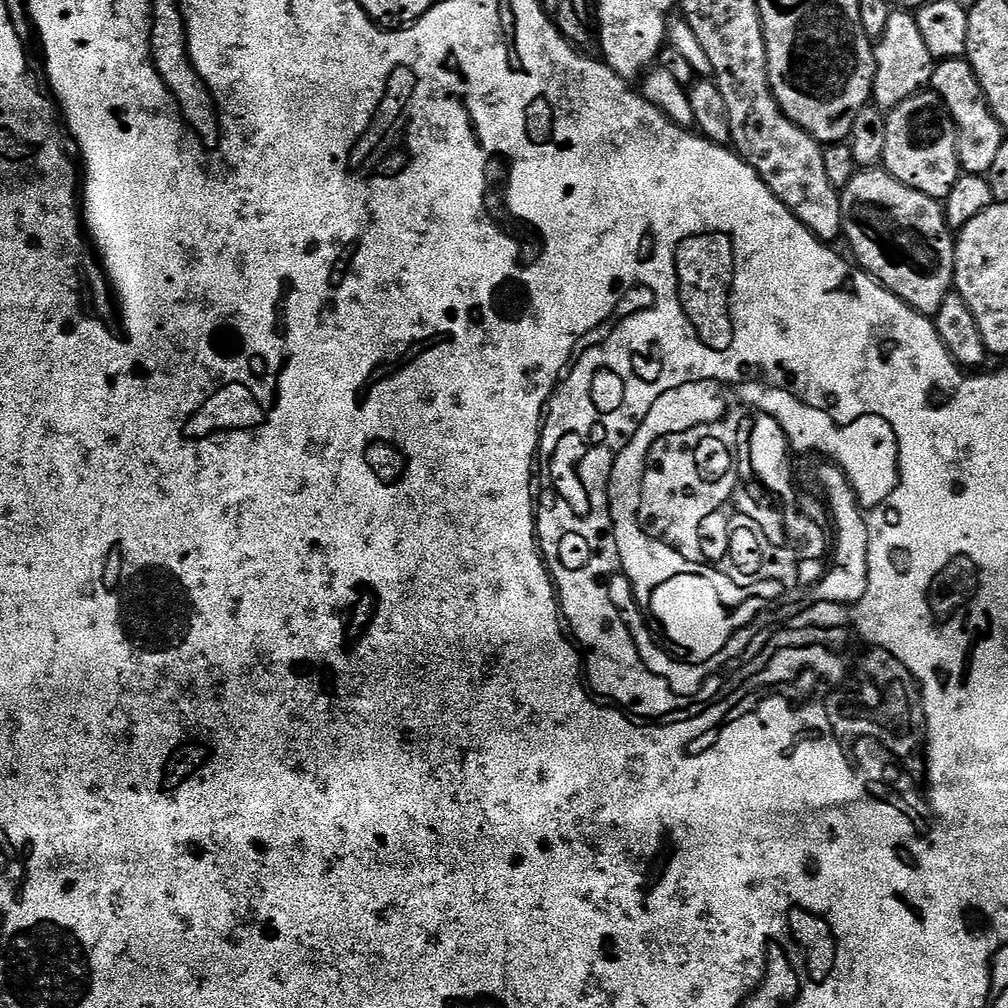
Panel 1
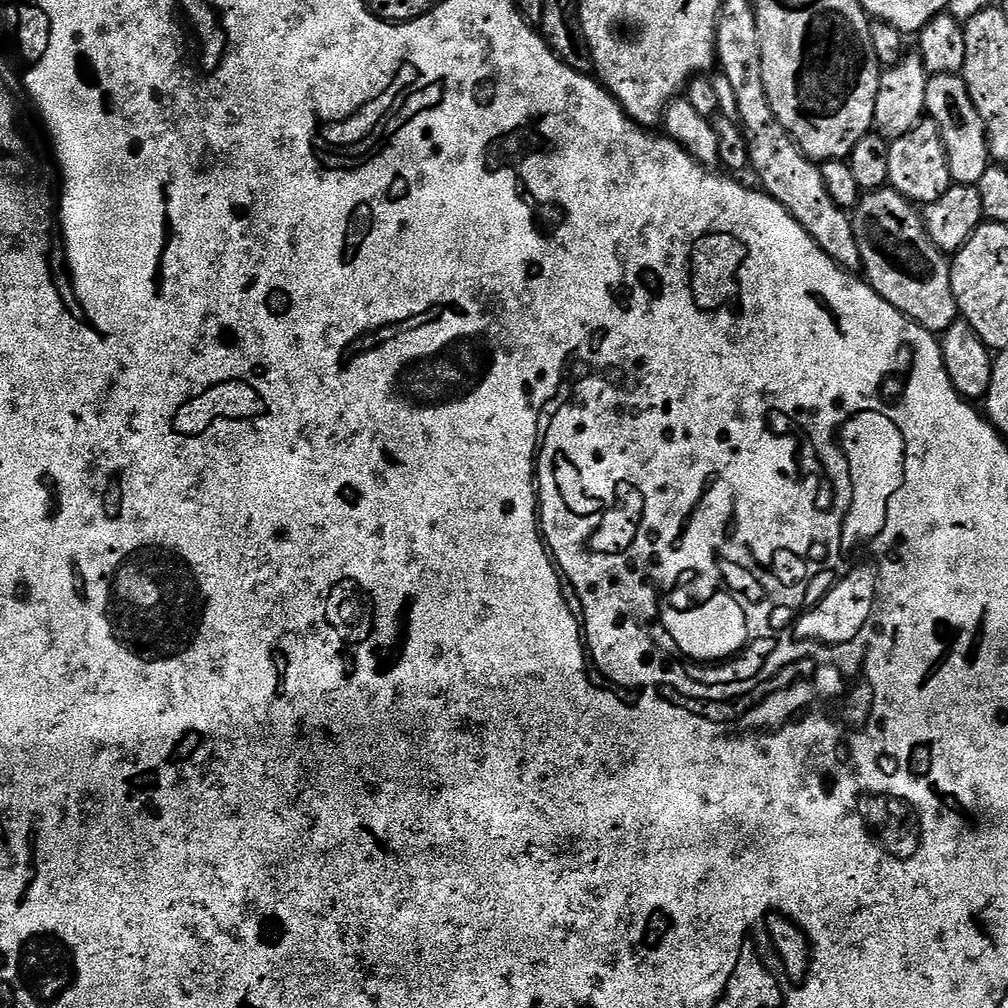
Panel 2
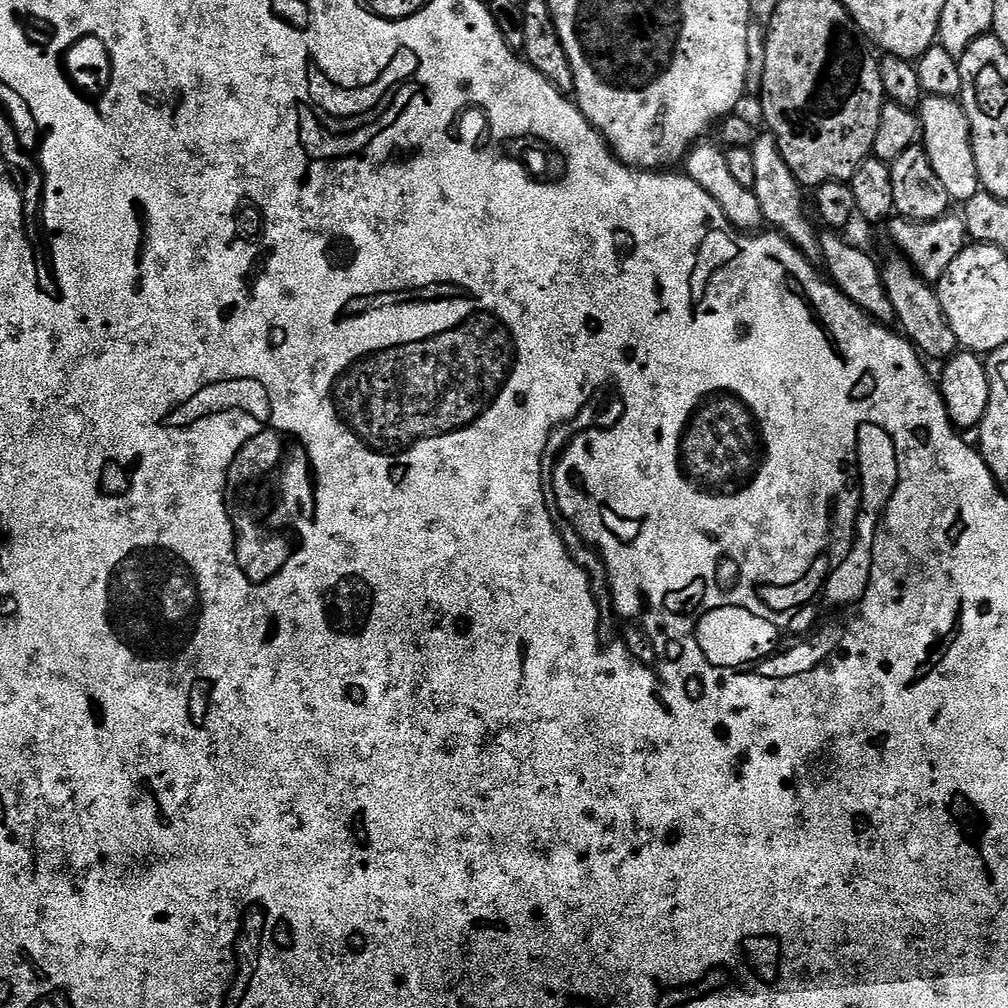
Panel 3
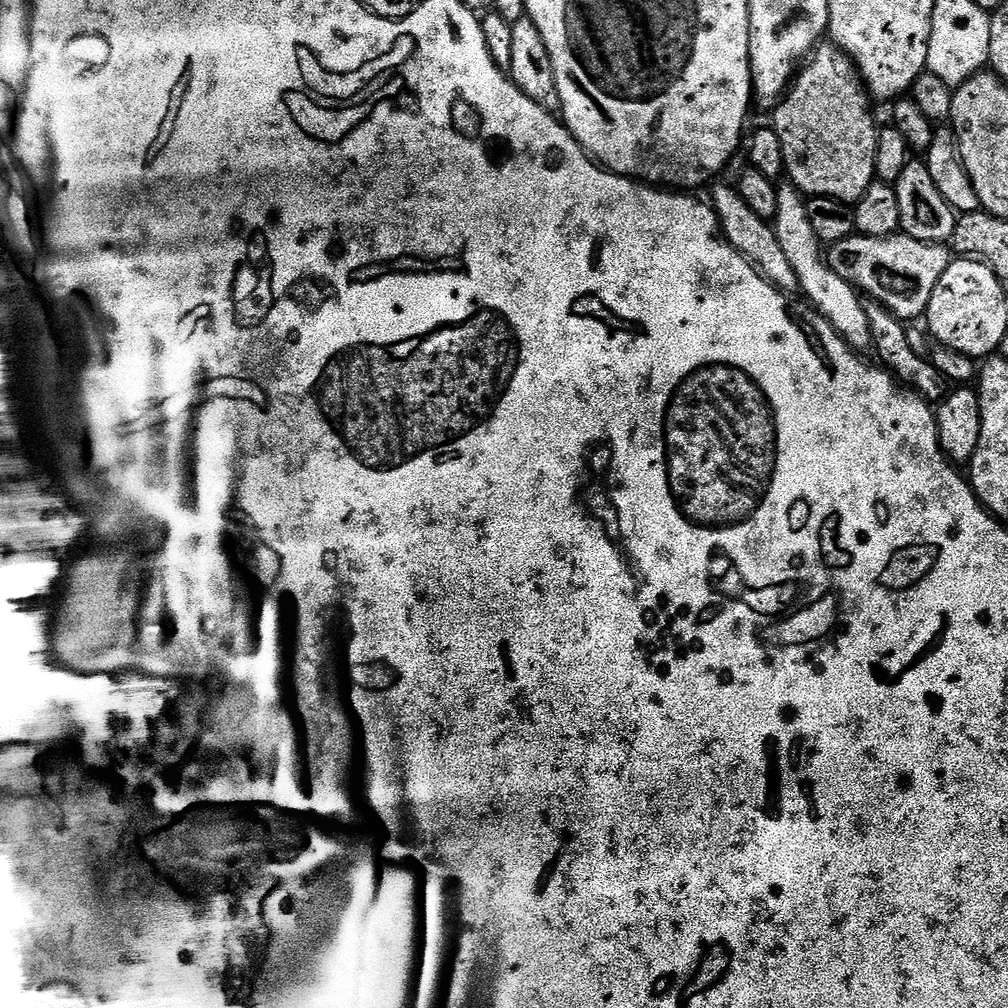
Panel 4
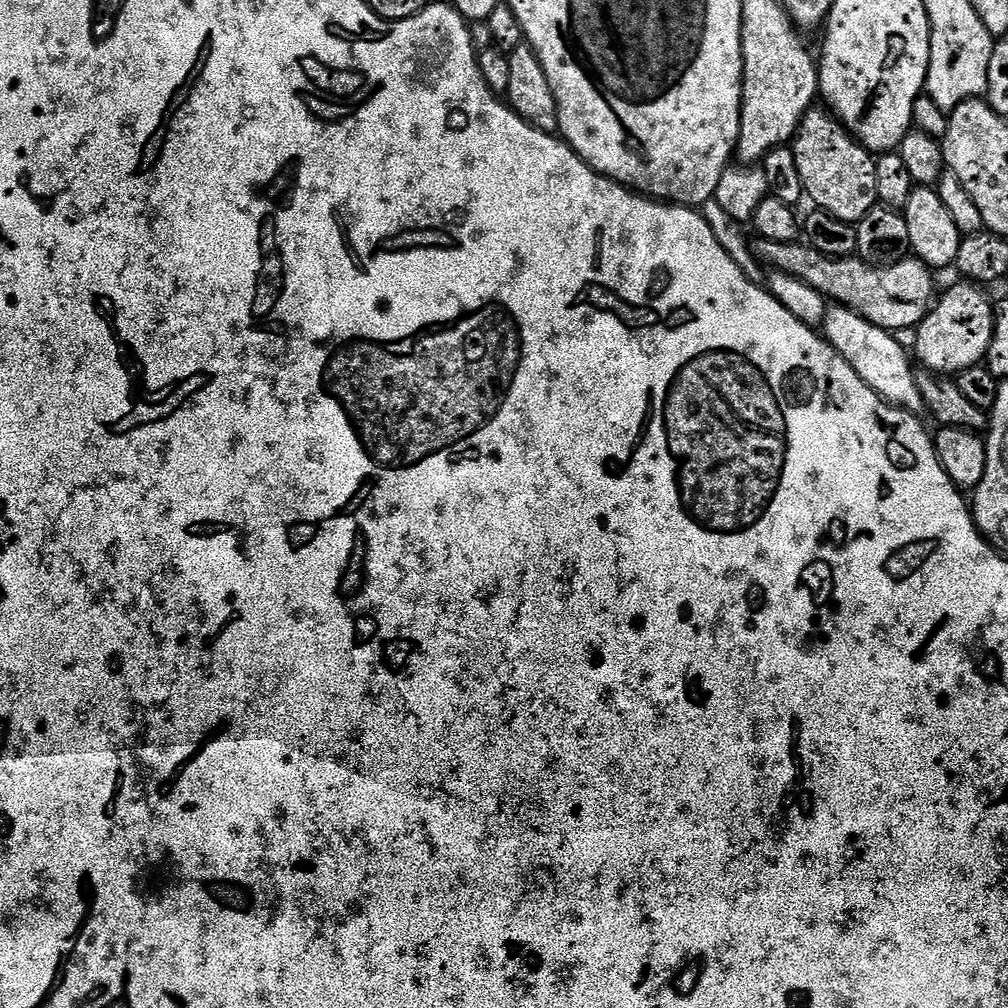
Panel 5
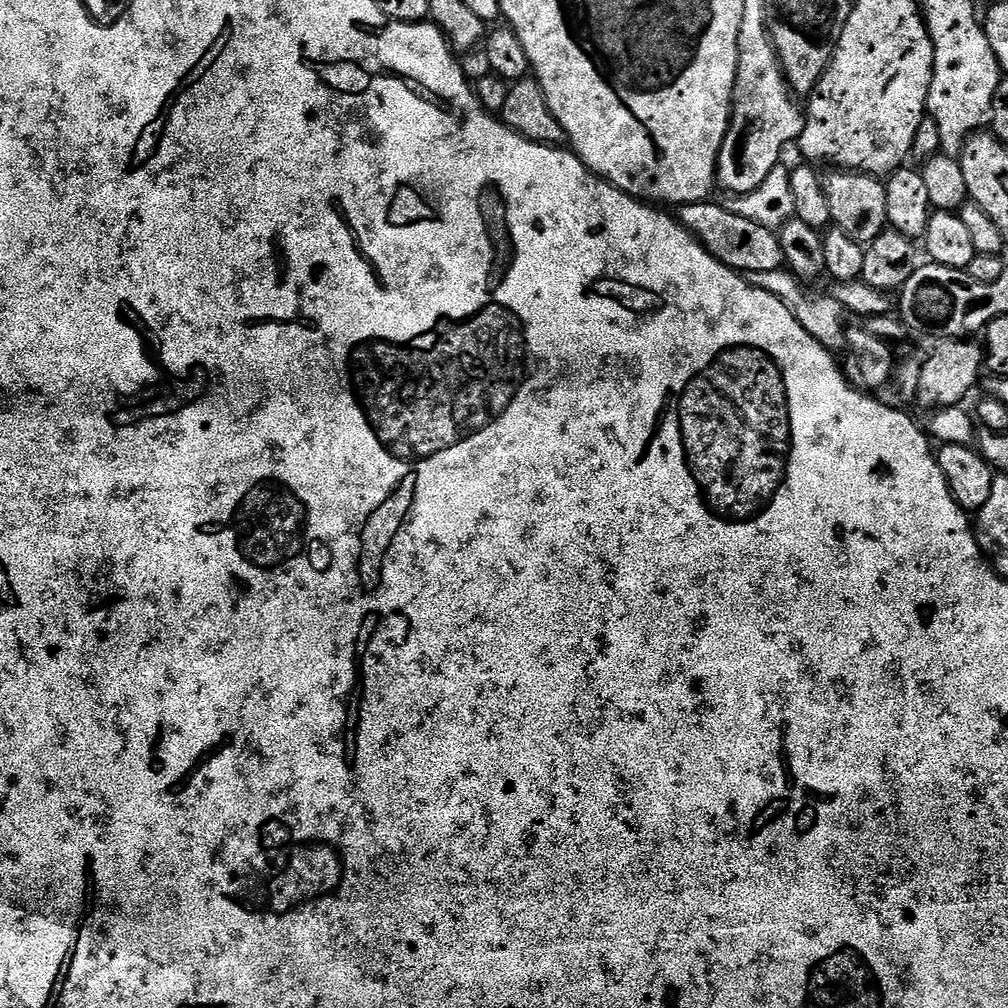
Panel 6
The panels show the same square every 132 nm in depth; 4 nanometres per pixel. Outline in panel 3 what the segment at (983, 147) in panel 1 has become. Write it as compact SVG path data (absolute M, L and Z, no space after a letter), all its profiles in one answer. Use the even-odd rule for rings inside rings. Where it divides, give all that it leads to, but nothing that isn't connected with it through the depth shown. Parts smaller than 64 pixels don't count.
M924 96L918 105L918 115L922 146L930 158L930 166L934 166L934 174L938 174L942 186L946 186L949 201L963 202L974 198L974 194L978 194L982 189L978 166L974 166L970 122L959 99Z

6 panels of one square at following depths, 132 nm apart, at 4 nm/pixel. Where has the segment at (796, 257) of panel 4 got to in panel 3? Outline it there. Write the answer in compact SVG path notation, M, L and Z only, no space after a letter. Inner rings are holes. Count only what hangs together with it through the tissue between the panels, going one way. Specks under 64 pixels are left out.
M769 132L759 133L751 146L752 157L754 158L754 172L755 182L753 184L753 192L761 203L762 214L764 220L775 230L780 232L781 235L787 237L789 241L797 249L799 249L809 259L817 259L820 254L819 235L817 229L814 230L804 206L802 194L804 194L802 186L797 182L793 176L793 172L786 162L781 158L781 152L778 150L775 136Z

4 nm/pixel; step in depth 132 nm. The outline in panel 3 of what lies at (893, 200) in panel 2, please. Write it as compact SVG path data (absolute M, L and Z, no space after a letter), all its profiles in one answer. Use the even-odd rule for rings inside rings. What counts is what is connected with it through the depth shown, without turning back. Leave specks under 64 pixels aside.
M895 255L886 257L880 264L880 277L886 294L890 294L890 304L894 306L895 323L912 347L923 353L929 361L947 361L949 356L956 355L958 345L954 338L954 330L950 330L950 322L946 322L942 314L936 289L916 271L915 266L904 255Z

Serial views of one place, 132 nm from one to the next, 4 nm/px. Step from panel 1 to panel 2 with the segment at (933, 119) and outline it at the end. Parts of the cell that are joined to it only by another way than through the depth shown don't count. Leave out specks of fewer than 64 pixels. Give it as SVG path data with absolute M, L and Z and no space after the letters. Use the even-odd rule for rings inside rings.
M923 119L910 134L890 143L890 178L888 184L898 194L911 200L917 206L927 206L938 202L942 194L952 187L952 175L948 165L946 146L938 126L930 119Z

